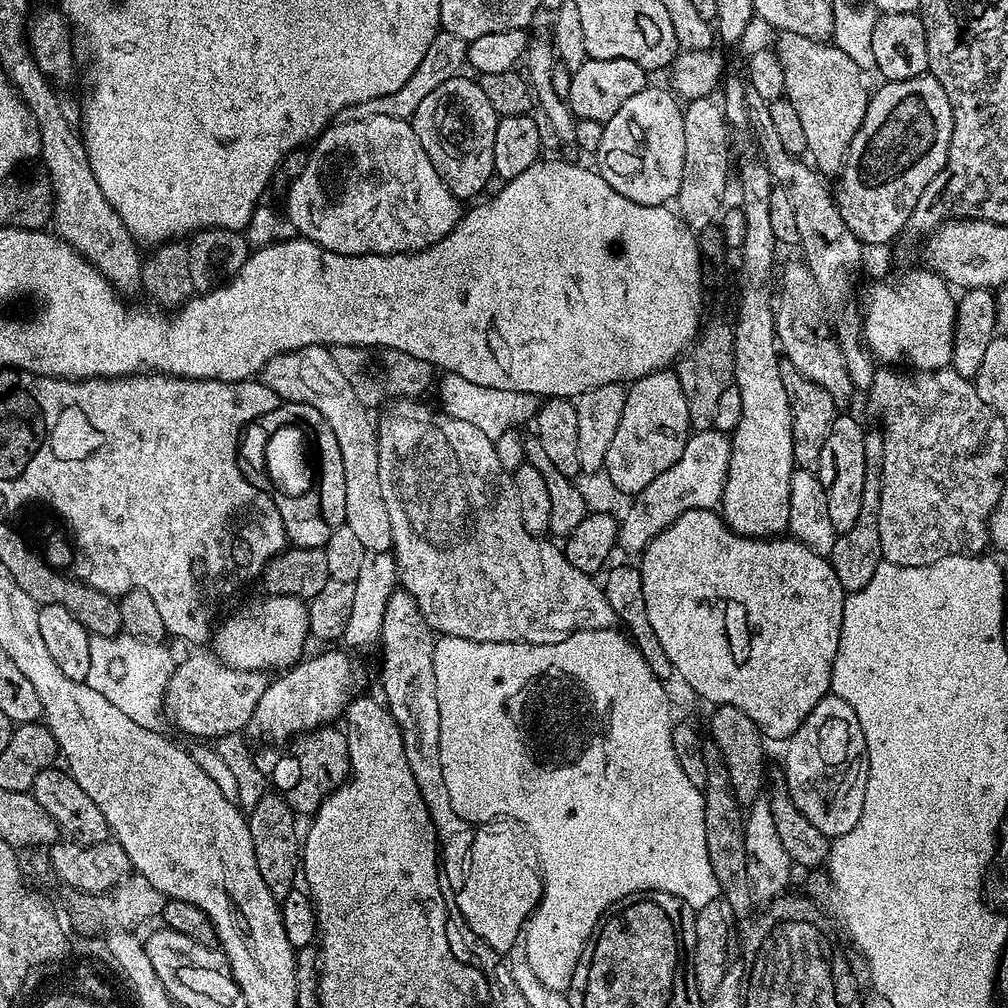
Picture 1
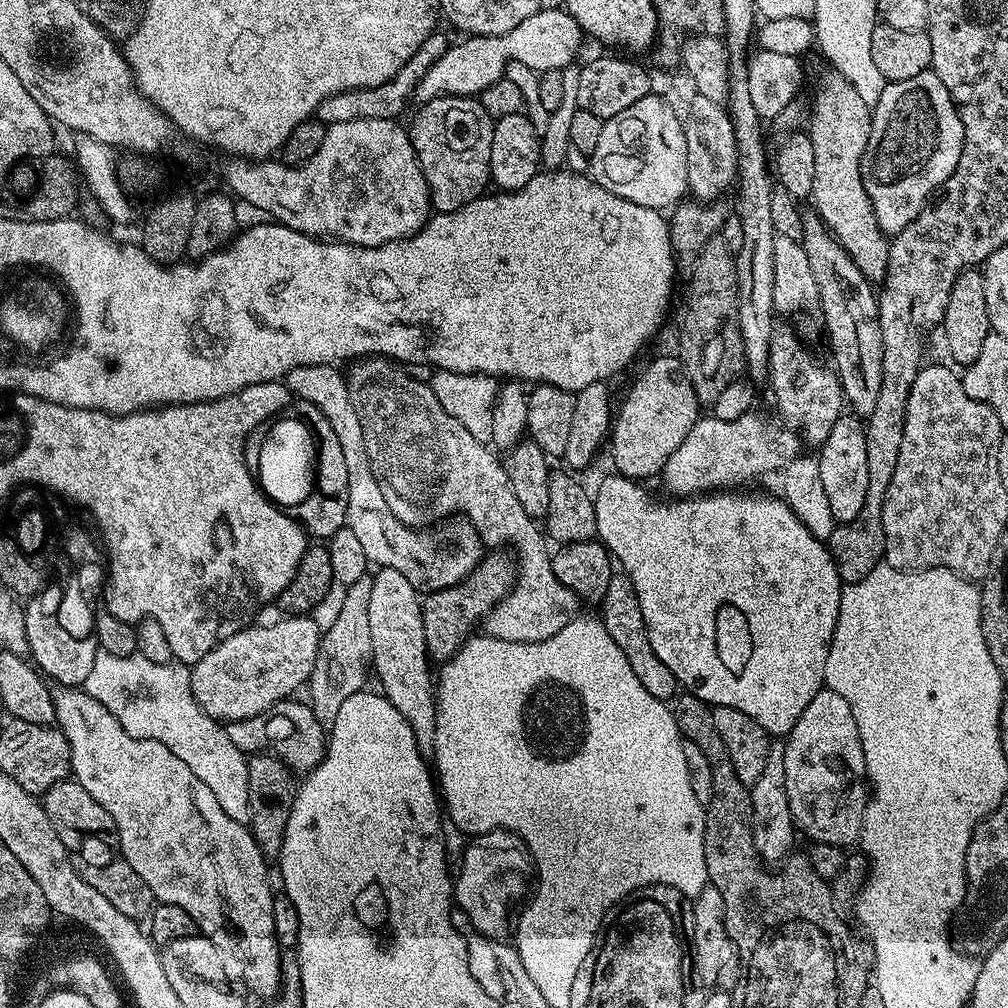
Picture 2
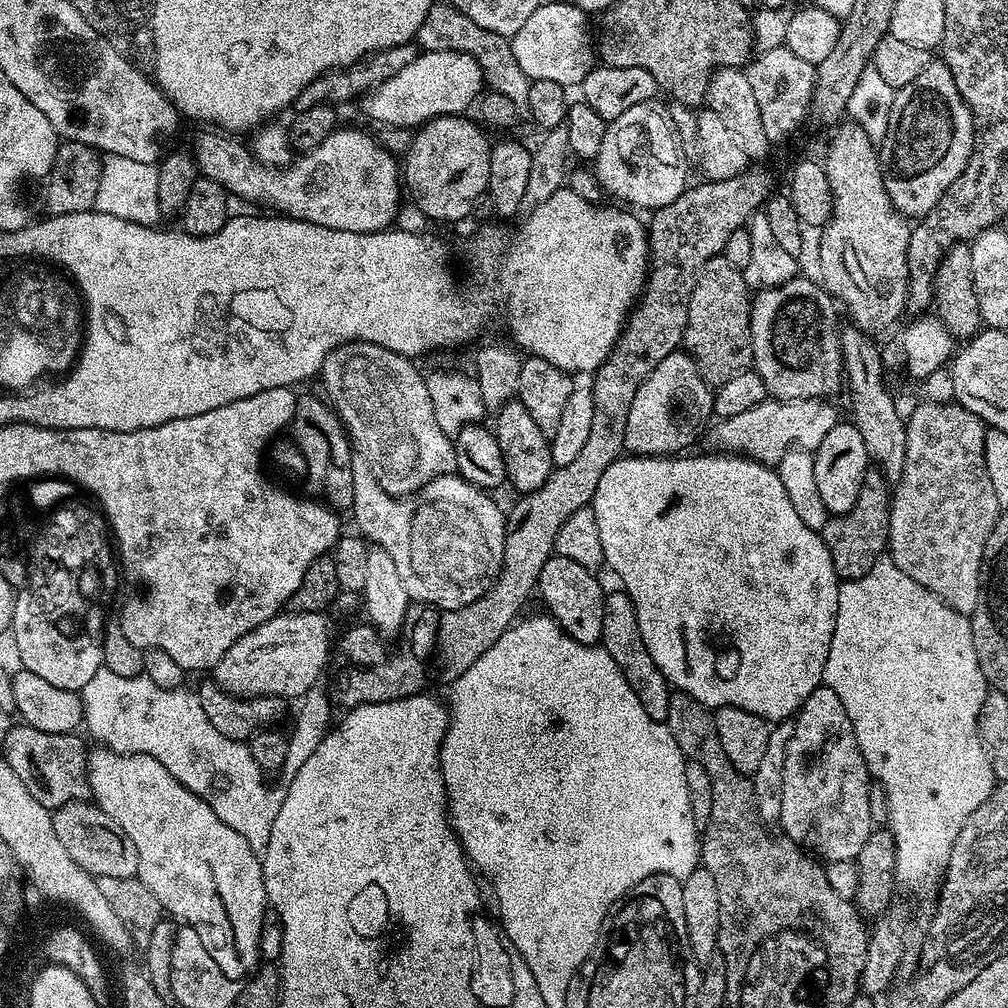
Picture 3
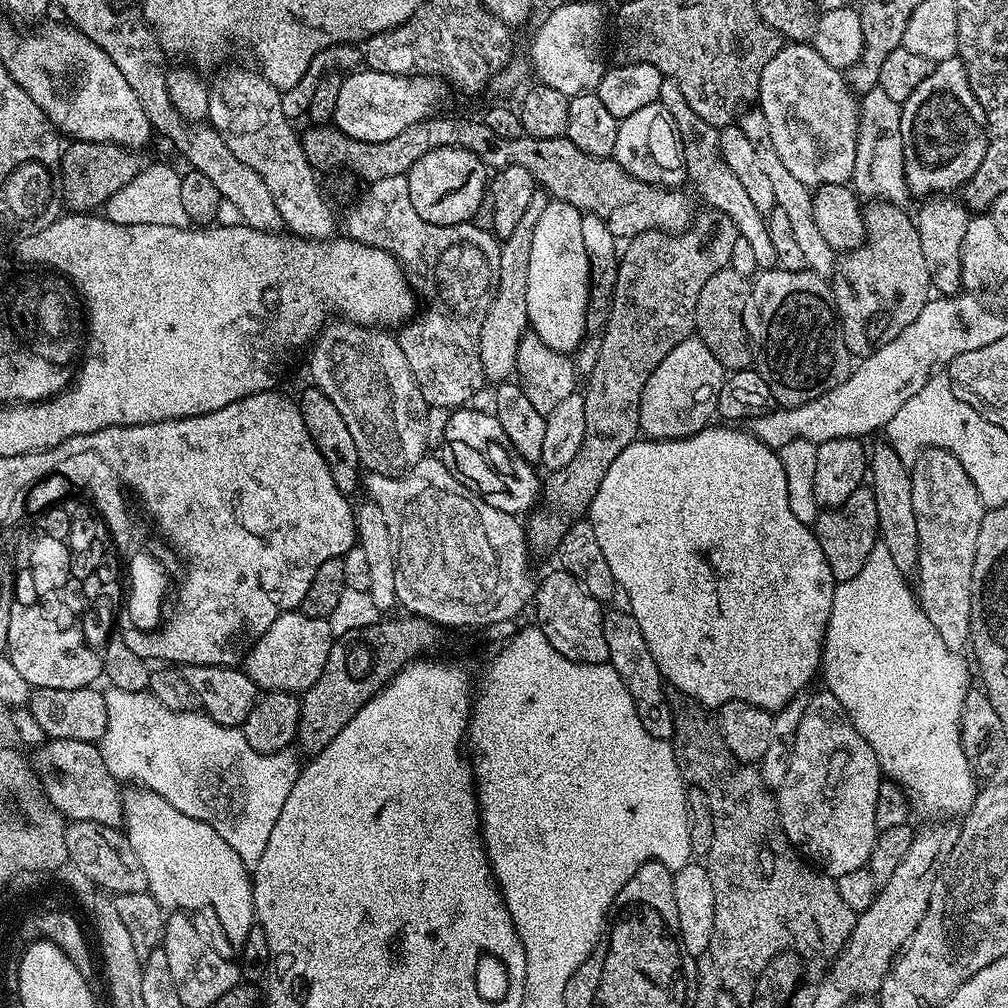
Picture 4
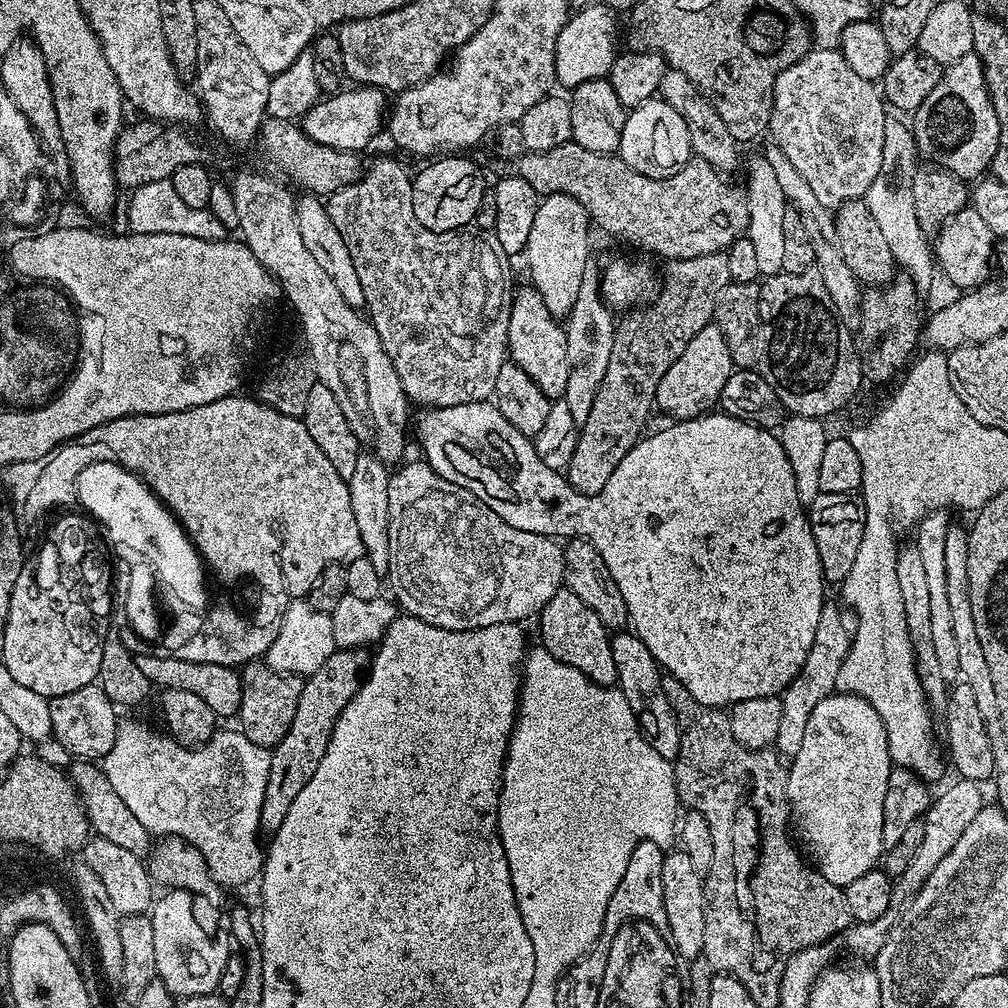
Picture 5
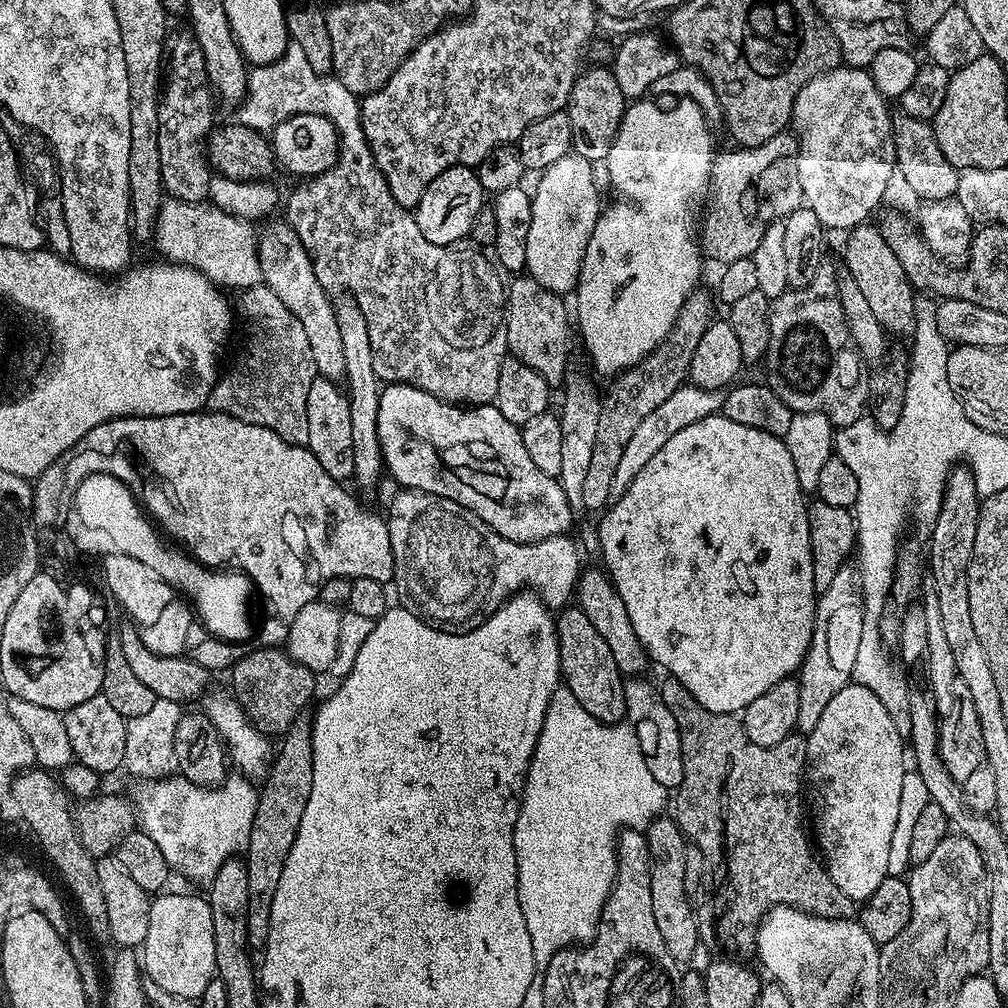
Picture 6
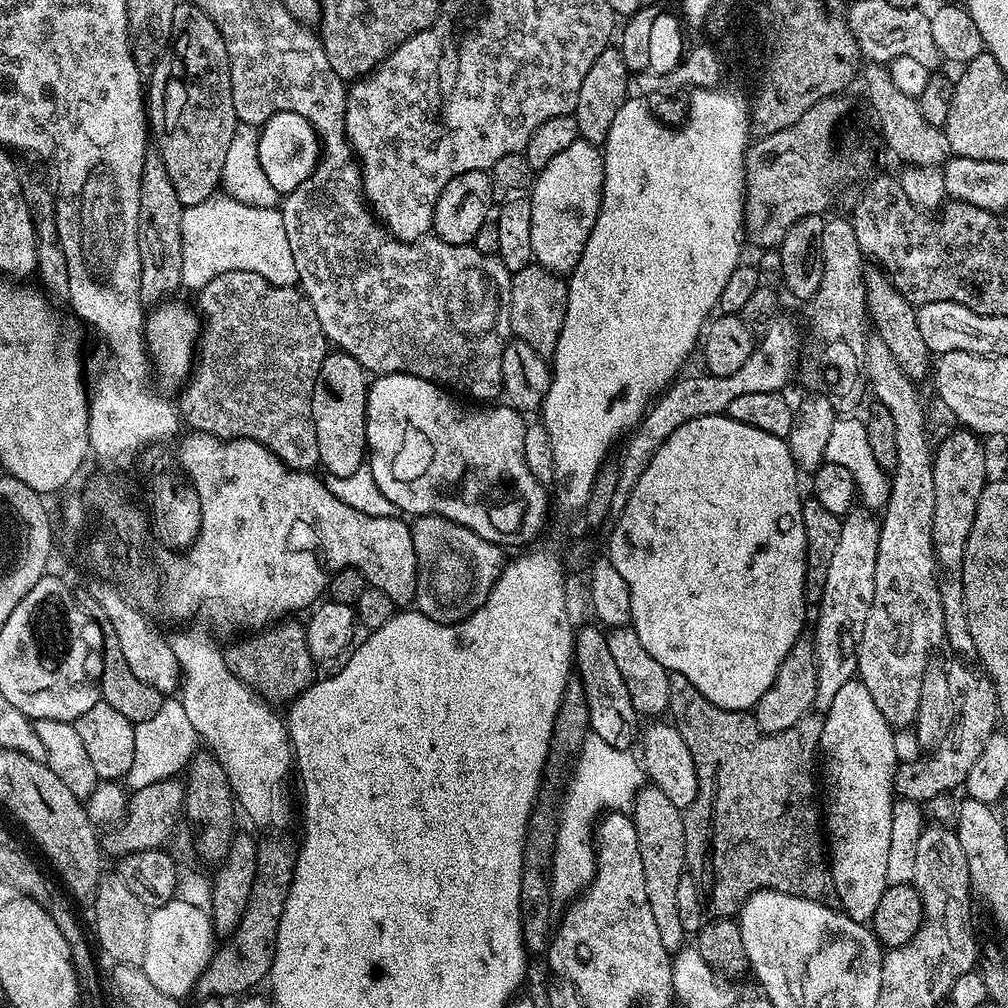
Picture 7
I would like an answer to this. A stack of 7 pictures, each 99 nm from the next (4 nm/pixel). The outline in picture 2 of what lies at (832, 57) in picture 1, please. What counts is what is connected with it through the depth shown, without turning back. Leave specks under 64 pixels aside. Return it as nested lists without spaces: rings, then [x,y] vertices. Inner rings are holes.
[[[827,70],[816,80],[816,101],[810,104],[810,123],[806,133],[814,142],[814,186],[810,204],[832,237],[842,245],[846,254],[862,270],[868,281],[883,281],[888,269],[889,237],[874,218],[874,206],[866,186],[862,186],[862,154],[870,142],[872,108],[862,100],[858,91],[835,70]]]

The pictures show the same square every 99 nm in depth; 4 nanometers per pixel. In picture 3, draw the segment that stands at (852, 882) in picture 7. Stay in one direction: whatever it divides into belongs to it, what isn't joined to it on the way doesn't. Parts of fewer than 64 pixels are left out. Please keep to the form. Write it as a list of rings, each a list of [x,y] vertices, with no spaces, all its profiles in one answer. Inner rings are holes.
[[[819,687],[806,698],[795,717],[794,738],[785,746],[786,770],[782,782],[782,814],[778,821],[783,835],[794,844],[800,845],[805,852],[824,862],[833,860],[855,861],[857,854],[874,831],[874,821],[870,810],[870,790],[873,781],[868,767],[858,750],[858,738],[854,738],[854,726],[846,718],[846,709],[834,690]]]

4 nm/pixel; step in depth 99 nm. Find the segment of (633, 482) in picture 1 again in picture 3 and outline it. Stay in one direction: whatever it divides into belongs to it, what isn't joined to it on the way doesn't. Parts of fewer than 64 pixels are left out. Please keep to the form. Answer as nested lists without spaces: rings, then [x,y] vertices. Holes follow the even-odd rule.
[[[677,350],[662,358],[650,378],[638,386],[630,414],[626,417],[626,438],[624,452],[634,456],[675,456],[689,451],[688,448],[709,427],[708,419],[713,419],[713,389],[698,374],[698,366],[691,356]]]

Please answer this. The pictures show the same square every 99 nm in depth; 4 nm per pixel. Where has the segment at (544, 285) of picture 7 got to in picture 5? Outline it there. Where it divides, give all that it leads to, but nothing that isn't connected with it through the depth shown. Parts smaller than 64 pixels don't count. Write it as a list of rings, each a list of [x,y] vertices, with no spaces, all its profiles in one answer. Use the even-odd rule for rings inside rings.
[[[531,286],[520,288],[516,292],[516,297],[511,297],[510,307],[507,309],[508,314],[508,351],[511,363],[516,364],[522,370],[526,370],[526,374],[530,374],[530,378],[534,380],[534,386],[538,386],[538,390],[542,390],[542,394],[546,394],[549,400],[556,402],[563,397],[566,390],[567,380],[567,356],[566,356],[566,334],[565,325],[561,323],[557,317],[550,314],[550,310],[545,306],[542,294],[538,294],[538,290]]]

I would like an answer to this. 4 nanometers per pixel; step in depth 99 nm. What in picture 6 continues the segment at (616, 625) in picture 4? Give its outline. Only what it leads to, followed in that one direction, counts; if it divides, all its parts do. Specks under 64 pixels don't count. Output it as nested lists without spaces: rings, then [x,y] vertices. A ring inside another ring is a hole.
[[[628,678],[624,681],[624,697],[626,698],[627,723],[631,724],[638,738],[638,746],[646,758],[646,767],[650,774],[666,790],[676,790],[682,782],[682,738],[678,734],[678,722],[674,718],[670,706],[662,702],[662,694],[655,683],[645,678]]]

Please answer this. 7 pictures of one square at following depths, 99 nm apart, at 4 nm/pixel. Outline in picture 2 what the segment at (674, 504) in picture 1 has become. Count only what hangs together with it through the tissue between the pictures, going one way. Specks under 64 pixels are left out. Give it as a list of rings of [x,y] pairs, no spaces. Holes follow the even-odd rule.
[[[750,411],[737,420],[723,420],[711,414],[696,421],[682,446],[670,454],[662,473],[669,497],[702,496],[721,490],[736,490],[747,480],[779,473],[795,456],[801,455],[802,441],[791,427],[775,424]]]

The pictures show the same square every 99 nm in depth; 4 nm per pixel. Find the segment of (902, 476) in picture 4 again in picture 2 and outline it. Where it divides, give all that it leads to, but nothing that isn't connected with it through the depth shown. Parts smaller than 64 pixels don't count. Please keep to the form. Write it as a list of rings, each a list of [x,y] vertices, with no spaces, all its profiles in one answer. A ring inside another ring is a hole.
[[[804,216],[802,243],[806,258],[810,258],[810,270],[814,270],[814,282],[818,282],[822,328],[828,331],[828,344],[832,347],[831,363],[840,379],[847,407],[857,417],[867,418],[878,402],[878,390],[882,390],[880,301],[873,283],[865,278],[862,270],[858,270],[819,216]]]

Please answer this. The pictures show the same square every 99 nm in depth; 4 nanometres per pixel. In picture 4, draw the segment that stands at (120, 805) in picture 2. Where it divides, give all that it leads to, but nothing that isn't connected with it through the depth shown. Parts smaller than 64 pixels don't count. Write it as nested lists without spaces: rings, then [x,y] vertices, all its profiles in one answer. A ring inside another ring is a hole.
[[[147,790],[136,791],[140,792],[127,793],[124,796],[122,828],[130,846],[134,846],[134,854],[138,854],[138,862],[142,862],[148,891],[160,903],[161,908],[187,912],[195,920],[196,929],[208,940],[209,946],[215,952],[229,958],[239,957],[256,915],[250,870],[238,858],[238,854],[234,854],[234,850],[230,850],[230,846],[222,842],[222,836],[209,824],[182,814],[182,810],[174,810],[174,806],[170,806],[170,802],[166,802],[158,794]]]

